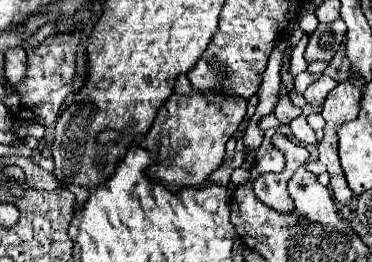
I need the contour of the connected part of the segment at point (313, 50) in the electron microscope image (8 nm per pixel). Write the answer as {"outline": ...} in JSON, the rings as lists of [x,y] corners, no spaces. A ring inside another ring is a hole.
{"outline":[[[336,19],[330,25],[320,23],[306,47],[306,55],[304,55],[306,61],[308,63],[330,61],[336,55],[338,45],[342,45],[344,35],[346,35],[346,23],[342,19]]]}

